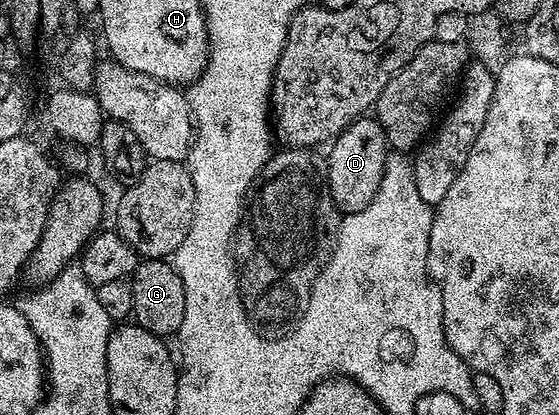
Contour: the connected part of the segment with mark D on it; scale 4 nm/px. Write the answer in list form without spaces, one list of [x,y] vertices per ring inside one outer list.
[[[364,115],[352,123],[348,129],[342,129],[338,137],[330,142],[329,149],[331,149],[331,154],[326,154],[325,157],[327,162],[327,186],[331,188],[331,197],[335,200],[335,208],[344,214],[349,214],[369,207],[373,195],[377,195],[377,191],[381,187],[381,175],[385,171],[385,163],[389,152],[387,136],[383,133],[383,128],[374,116]]]

